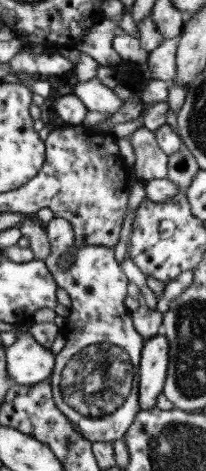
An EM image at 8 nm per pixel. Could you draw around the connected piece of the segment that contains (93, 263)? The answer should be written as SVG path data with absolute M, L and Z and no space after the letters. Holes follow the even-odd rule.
M55 217L43 224L43 228L50 238L50 253L45 260L47 268L52 272L58 288L64 288L71 298L69 316L65 318L65 326L60 330L65 337L65 347L55 355L55 369L49 379L52 398L69 422L77 430L81 430L83 437L92 444L124 439L136 414L140 411L138 368L144 346L141 334L137 334L133 326L131 313L125 307L129 282L115 259L114 249L101 245L76 248L74 230L68 220ZM70 250L74 262L67 270L60 269L59 258Z

